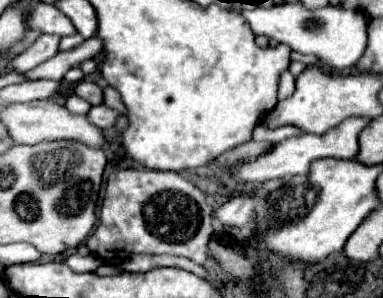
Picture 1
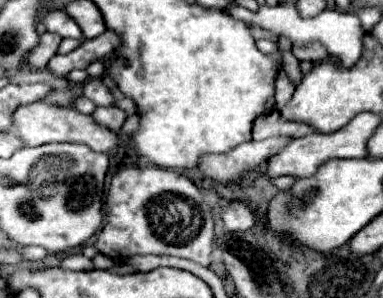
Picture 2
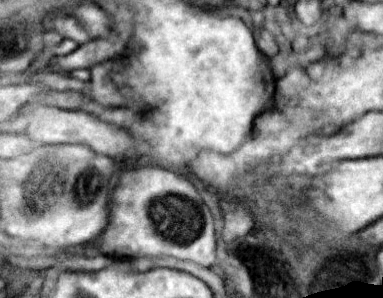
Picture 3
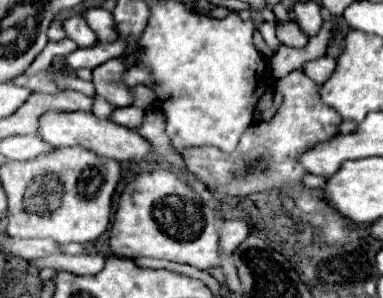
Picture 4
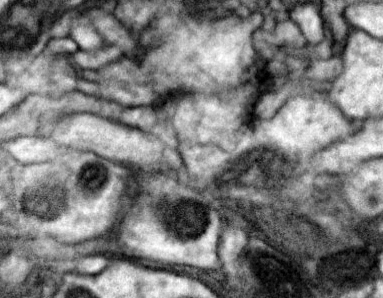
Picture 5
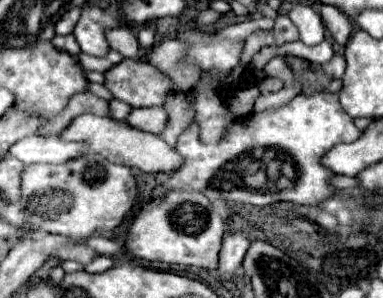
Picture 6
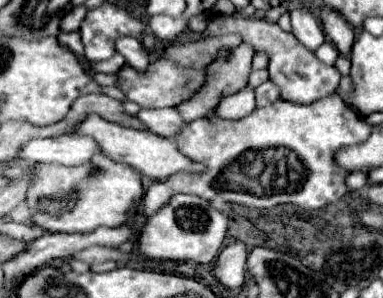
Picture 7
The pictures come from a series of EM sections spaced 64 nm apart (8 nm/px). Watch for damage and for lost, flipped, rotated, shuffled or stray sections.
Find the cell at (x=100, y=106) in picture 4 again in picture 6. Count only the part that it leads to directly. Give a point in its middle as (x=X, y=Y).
(x=118, y=110)

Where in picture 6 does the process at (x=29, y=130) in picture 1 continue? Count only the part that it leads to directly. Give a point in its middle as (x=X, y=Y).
(x=120, y=143)

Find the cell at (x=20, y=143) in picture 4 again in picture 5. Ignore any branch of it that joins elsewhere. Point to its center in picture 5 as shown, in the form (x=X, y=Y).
(x=25, y=150)

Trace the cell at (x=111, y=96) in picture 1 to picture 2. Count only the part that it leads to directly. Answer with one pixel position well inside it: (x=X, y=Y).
(x=125, y=103)

